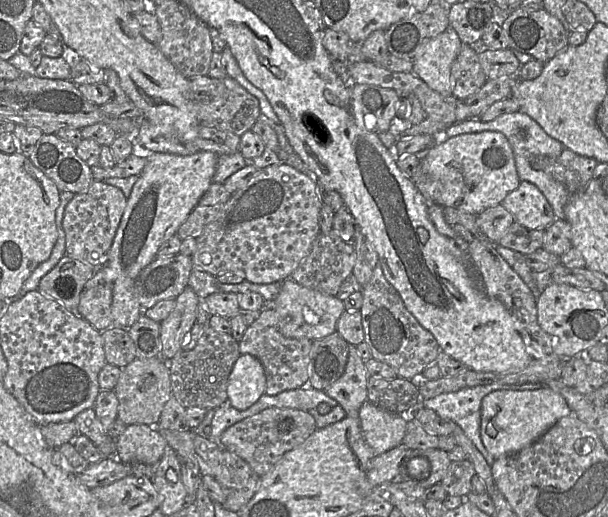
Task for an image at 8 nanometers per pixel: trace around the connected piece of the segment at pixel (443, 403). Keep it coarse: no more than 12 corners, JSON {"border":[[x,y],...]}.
{"border":[[510,384],[464,388],[418,406],[460,427],[491,467],[480,432],[482,399]]}

